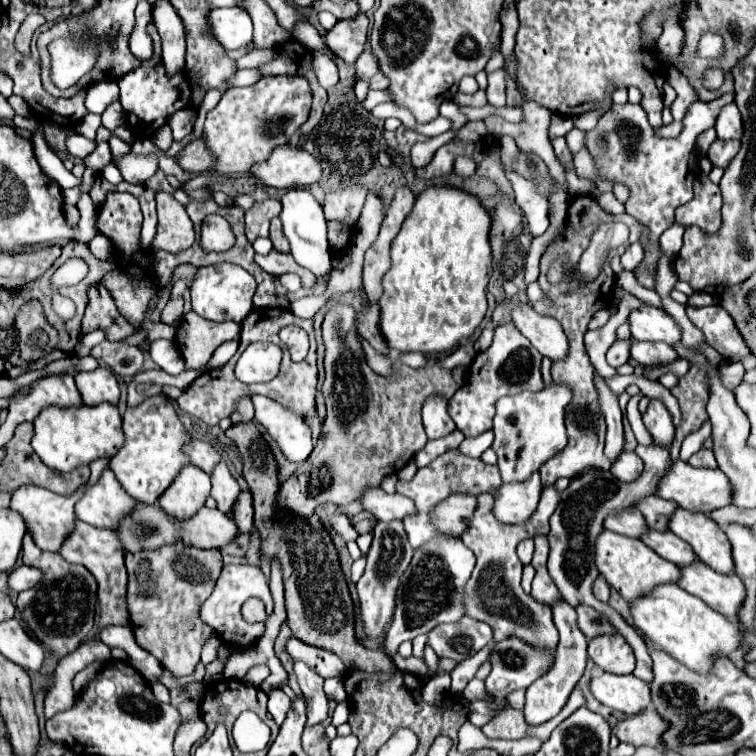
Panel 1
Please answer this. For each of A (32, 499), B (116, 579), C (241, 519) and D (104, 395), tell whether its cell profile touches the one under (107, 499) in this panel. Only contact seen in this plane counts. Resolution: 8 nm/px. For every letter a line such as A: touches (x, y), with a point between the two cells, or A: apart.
A: touches (76, 502)
B: touches (94, 525)
C: apart
D: apart

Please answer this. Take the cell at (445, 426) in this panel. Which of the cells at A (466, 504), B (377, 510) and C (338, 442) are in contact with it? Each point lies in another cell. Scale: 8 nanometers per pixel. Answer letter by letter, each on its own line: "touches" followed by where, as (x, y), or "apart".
A: apart
B: apart
C: touches (421, 412)

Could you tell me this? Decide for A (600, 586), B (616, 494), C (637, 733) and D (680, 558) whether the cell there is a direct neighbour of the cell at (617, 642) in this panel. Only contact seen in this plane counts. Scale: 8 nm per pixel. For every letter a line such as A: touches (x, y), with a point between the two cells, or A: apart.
A: apart
B: touches (632, 650)
C: apart
D: apart

